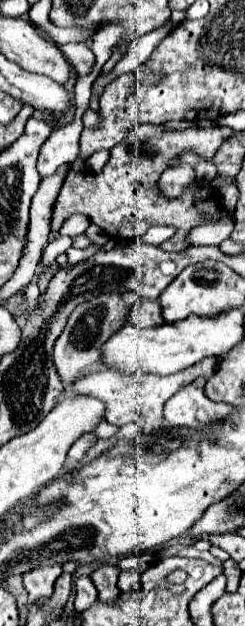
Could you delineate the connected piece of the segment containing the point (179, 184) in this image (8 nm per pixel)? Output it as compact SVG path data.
M175 166L175 168L167 168L161 174L157 186L165 198L173 198L173 194L183 194L193 180L195 180L193 166Z

